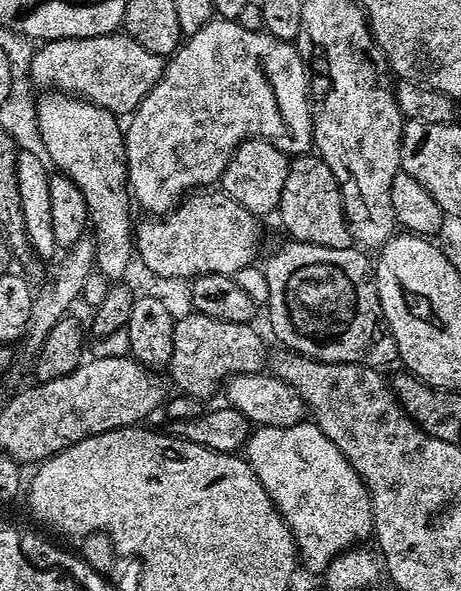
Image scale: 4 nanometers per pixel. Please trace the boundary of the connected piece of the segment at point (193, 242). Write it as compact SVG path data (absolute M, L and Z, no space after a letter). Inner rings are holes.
M199 192L179 205L170 214L152 217L151 222L138 223L133 234L133 250L143 261L144 271L155 277L177 277L194 280L199 275L226 274L235 275L241 268L256 265L259 254L259 222L256 215L251 214L241 204L234 202L222 192Z

